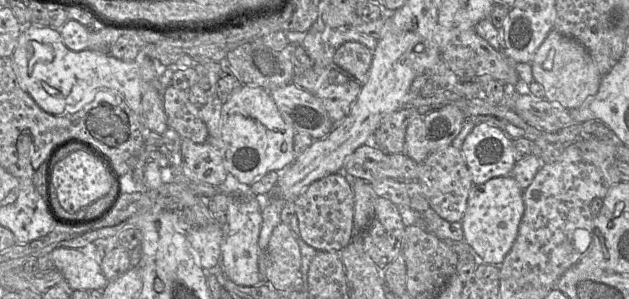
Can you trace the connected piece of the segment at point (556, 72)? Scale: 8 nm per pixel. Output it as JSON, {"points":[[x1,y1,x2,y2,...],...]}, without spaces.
{"points":[[553,29,530,63,534,81,544,90,545,99,565,108,579,108,593,98,600,86,601,76,595,62,578,41]]}

